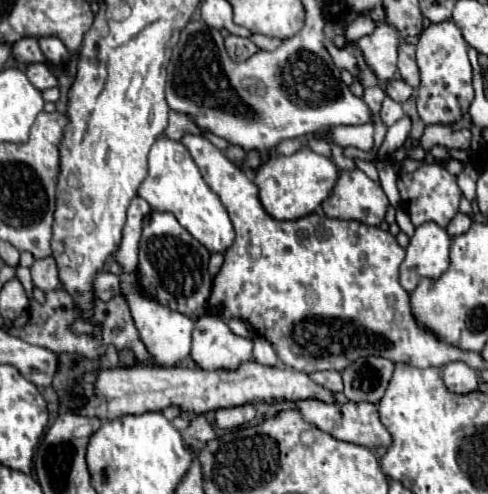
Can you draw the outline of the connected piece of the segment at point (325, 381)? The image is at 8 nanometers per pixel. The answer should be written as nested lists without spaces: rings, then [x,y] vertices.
[[[314,371],[314,373],[310,373],[310,379],[316,381],[318,385],[330,389],[332,393],[342,391],[342,377],[338,371]]]

